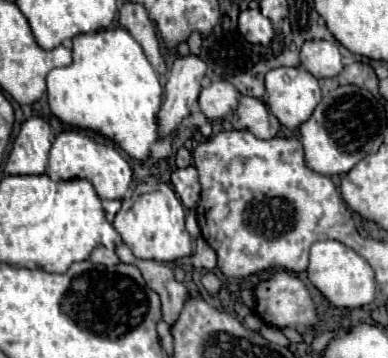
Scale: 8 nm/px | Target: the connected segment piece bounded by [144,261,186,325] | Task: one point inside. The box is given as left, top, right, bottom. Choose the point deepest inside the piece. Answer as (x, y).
(160, 277)

